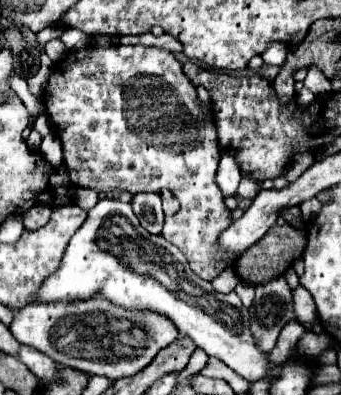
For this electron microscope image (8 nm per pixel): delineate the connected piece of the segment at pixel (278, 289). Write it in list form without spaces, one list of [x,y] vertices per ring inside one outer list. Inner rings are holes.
[[[285,276],[257,286],[249,312],[253,336],[261,344],[261,350],[271,352],[283,326],[291,320],[297,320],[293,312],[293,294]]]

